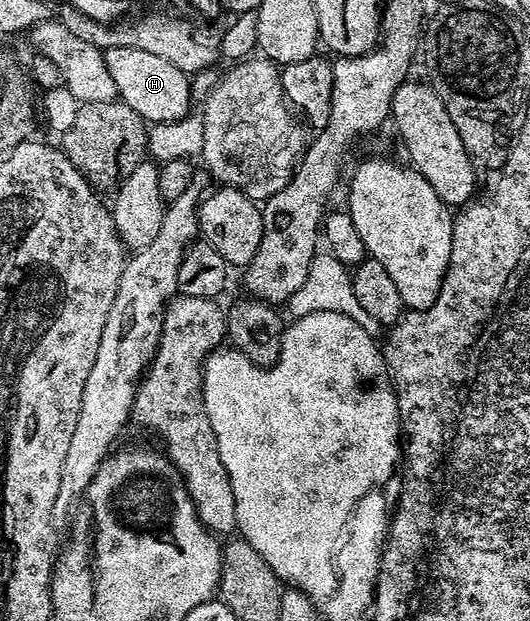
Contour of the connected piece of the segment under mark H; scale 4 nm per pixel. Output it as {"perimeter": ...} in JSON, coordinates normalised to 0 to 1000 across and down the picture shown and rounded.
{"perimeter":[[[202,76],[196,77],[196,85],[202,113],[209,118],[209,130],[217,130],[217,143],[228,164],[247,169],[247,176],[255,176],[255,182],[262,182],[262,188],[270,188],[275,200],[338,195],[345,187],[358,184],[358,122],[330,105],[323,105],[323,98],[315,98],[315,92],[298,92],[294,85],[277,85],[277,79],[255,79],[253,76]]]}

